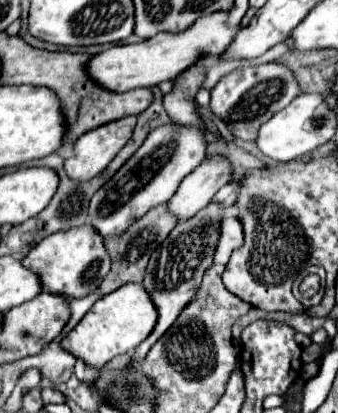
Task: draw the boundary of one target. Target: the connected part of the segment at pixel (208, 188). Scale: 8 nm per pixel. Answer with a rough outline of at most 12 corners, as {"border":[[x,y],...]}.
{"border":[[206,158],[188,174],[168,212],[186,222],[230,180],[230,164]]}

